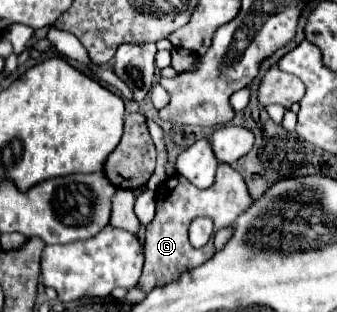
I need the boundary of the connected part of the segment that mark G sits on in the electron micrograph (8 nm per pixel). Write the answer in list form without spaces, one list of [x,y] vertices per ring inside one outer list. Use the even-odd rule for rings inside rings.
[[[226,163],[218,165],[216,181],[210,189],[190,187],[188,181],[180,175],[168,177],[164,181],[164,197],[162,197],[162,185],[156,193],[156,215],[146,225],[146,263],[144,263],[144,271],[138,281],[138,287],[144,293],[150,293],[154,287],[160,287],[160,285],[166,285],[166,283],[178,279],[180,273],[202,265],[204,261],[208,261],[214,255],[212,240],[199,249],[188,243],[188,227],[194,217],[200,217],[200,215],[212,217],[214,236],[218,229],[232,225],[238,219],[238,215],[242,215],[248,209],[250,203],[252,203],[252,197],[248,195],[242,175],[236,173]]]

